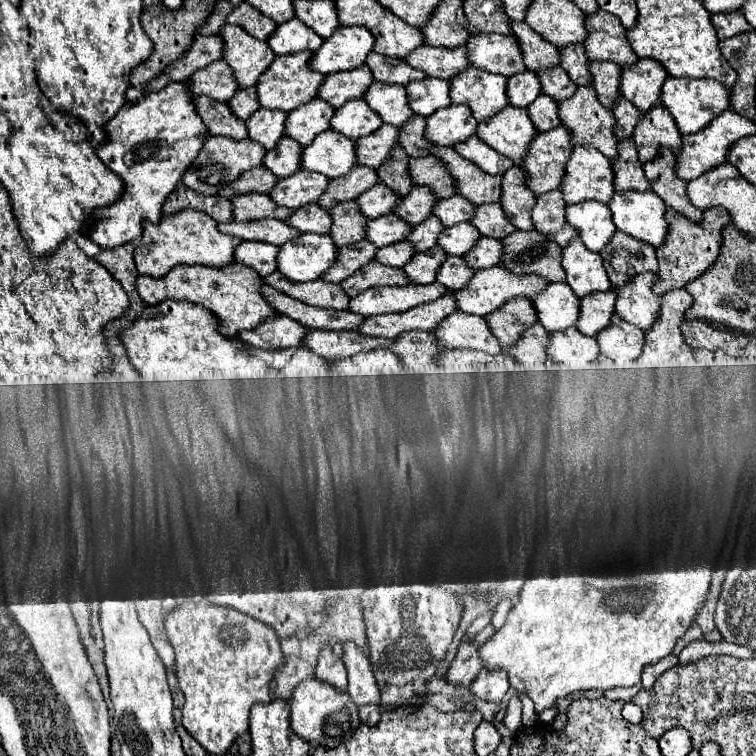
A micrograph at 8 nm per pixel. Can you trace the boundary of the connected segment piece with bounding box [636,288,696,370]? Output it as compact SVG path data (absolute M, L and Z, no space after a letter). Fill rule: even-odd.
M678 288L678 290L664 292L660 296L660 300L662 300L660 316L654 322L654 328L646 330L646 344L642 348L642 356L636 360L636 368L644 368L644 370L652 370L652 368L694 368L696 362L692 356L692 348L684 342L684 338L680 334L680 324L684 320L684 312L692 304L692 296L688 296L688 292L684 288Z

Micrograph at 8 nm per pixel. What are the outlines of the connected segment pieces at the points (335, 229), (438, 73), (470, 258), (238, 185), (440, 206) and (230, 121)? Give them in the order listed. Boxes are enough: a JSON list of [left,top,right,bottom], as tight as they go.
[[328,200,368,248],[404,44,470,80],[462,236,502,270],[218,166,278,198],[432,196,474,226],[192,96,248,140]]

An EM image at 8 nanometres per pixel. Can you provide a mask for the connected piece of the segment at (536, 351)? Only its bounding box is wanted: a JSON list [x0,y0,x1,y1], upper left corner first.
[504,324,548,366]

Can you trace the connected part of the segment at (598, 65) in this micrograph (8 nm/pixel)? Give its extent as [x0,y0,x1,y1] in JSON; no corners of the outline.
[590,62,620,110]

